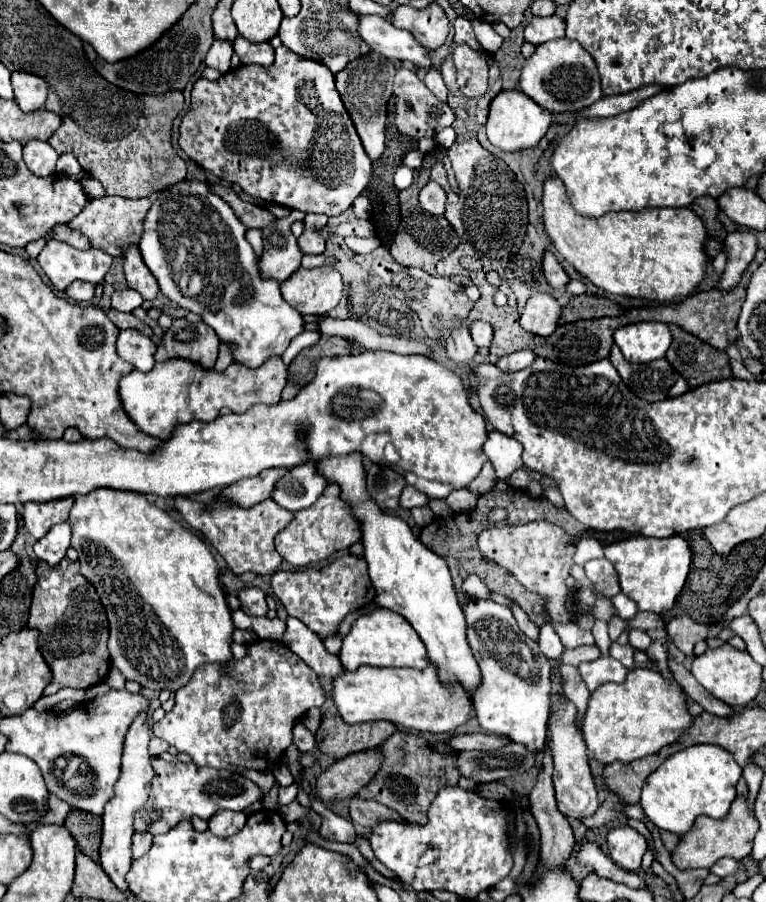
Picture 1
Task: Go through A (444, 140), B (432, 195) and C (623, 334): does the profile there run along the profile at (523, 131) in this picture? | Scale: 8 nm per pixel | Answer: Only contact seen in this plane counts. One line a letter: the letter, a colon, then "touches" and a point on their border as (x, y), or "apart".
A: apart
B: apart
C: apart

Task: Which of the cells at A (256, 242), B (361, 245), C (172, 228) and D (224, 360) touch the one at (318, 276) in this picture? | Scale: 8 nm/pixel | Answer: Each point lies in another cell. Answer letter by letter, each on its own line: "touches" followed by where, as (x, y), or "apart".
A: apart
B: apart
C: touches (287, 301)
D: apart

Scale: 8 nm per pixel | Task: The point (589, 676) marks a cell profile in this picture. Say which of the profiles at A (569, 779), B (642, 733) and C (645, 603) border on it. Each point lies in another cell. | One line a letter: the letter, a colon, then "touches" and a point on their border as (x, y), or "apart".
A: apart
B: touches (612, 682)
C: apart

